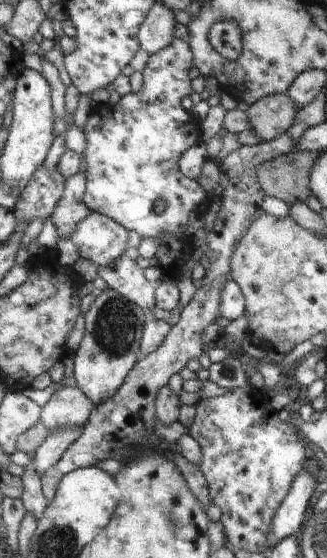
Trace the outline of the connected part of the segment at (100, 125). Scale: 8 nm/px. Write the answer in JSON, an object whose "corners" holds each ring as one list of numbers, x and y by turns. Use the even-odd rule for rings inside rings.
{"corners":[[177,23,175,30,173,30,173,42,171,42,171,46,165,46,165,48,163,48,163,50,159,50,157,54,150,54,149,60,147,60,147,66,145,66,145,70,143,70,142,73,143,86,140,91,121,97,121,100,119,100,117,104,109,104,109,106,105,106,105,104,103,104,103,108,94,108,96,103,92,105,91,111,89,112,89,118,87,118,87,122,85,122,85,130,83,130,83,133,85,133,85,138,87,138,87,148,85,148,85,152,81,154,82,160,85,160,85,164,87,165,87,171,85,173,85,178,87,178,86,190,85,195,83,196,83,203,87,206,87,209,90,212,107,215,128,231,135,231,137,234,139,234,141,240,144,238,154,238,158,243,156,254,159,262,158,266,162,269,162,272,168,280,173,279,173,277,177,279,180,273,179,271,181,271,182,268,191,261,191,258,194,254,185,252,185,248,183,248,183,241,189,238,189,235,186,233,190,213,196,211,197,215,203,216,206,214,206,211,212,204,212,202,209,200,209,196,207,195,207,191,203,186,201,186,201,184,198,182,198,179,190,180,187,178,187,176,184,176,181,173,179,167,179,161,182,155,185,153,185,151,200,143,200,137,202,133,199,125,200,122,191,111,184,110,181,104,183,98,191,96,191,93,193,92,191,79,189,78,189,69,193,67,193,60,190,50,190,37,188,28,189,26,183,26,183,24],[160,200,165,202,165,210,161,214,157,214,154,210,154,204]]}

